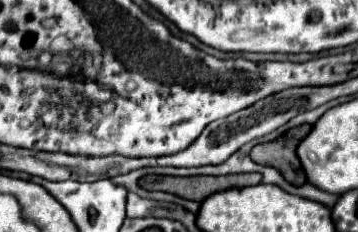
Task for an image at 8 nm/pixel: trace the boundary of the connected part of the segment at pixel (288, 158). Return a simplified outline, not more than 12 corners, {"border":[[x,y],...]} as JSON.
{"border":[[299,125],[279,139],[255,145],[253,161],[271,165],[293,185],[307,181],[297,145],[311,125]]}

